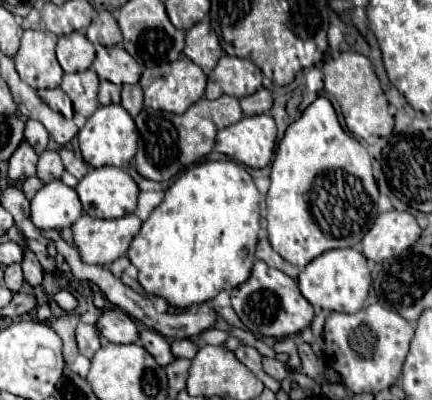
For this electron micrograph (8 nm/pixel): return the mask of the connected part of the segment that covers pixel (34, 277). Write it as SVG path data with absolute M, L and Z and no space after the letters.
M25 250L25 260L23 260L23 274L25 274L25 282L33 288L41 286L43 282L43 268L39 264L39 260L33 256L31 250Z

